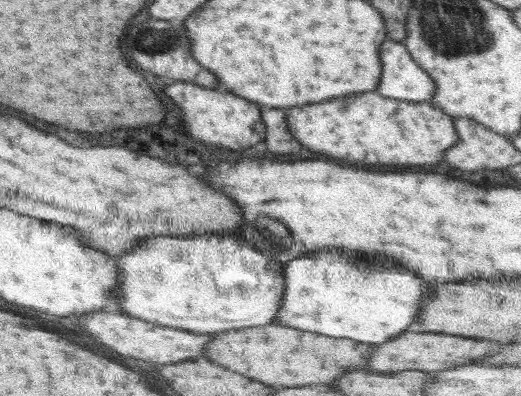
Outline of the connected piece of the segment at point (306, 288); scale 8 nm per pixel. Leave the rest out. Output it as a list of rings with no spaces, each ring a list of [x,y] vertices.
[[[345,253],[303,255],[285,264],[283,300],[277,312],[282,326],[347,338],[364,344],[381,344],[411,327],[423,306],[423,293],[437,281],[425,283],[407,269],[371,269],[347,259]]]

